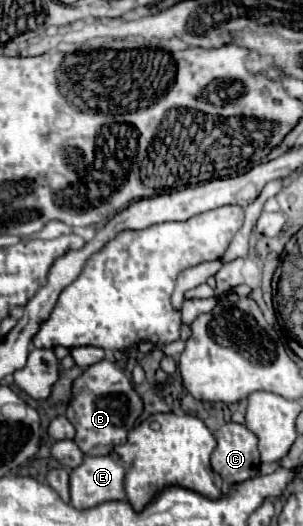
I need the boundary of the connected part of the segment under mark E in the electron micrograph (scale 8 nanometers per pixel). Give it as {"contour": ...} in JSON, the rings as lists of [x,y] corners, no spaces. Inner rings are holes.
{"contour":[[[111,454],[85,456],[83,464],[71,472],[71,504],[93,508],[107,500],[125,500],[125,468]]]}

